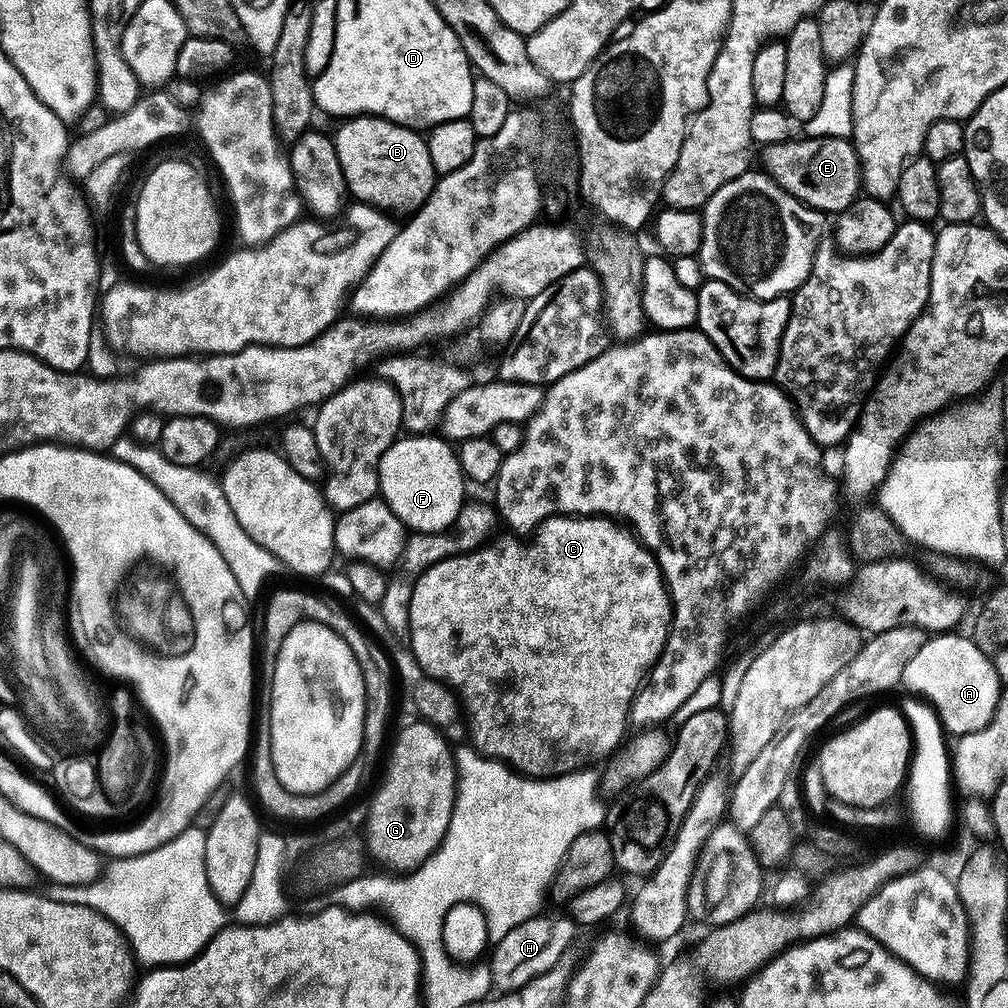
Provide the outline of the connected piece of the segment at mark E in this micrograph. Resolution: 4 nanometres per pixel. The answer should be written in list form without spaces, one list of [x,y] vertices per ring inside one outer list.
[[[808,136],[793,138],[777,144],[763,145],[758,160],[761,160],[762,171],[782,190],[798,198],[811,208],[817,208],[825,214],[844,212],[861,195],[860,159],[851,139],[834,138],[833,136]]]

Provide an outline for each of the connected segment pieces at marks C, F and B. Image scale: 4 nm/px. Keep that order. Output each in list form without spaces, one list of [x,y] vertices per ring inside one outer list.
[[[557,514],[543,520],[531,533],[530,538],[521,538],[516,534],[507,535],[497,535],[491,542],[473,552],[446,558],[420,575],[414,586],[414,598],[410,598],[407,639],[418,666],[422,666],[426,675],[441,680],[456,693],[466,717],[466,732],[470,737],[471,747],[476,751],[489,756],[491,760],[501,760],[521,776],[551,778],[567,772],[579,772],[582,768],[595,765],[595,760],[603,761],[611,757],[621,747],[625,739],[624,731],[630,728],[632,699],[640,691],[640,685],[645,683],[656,661],[660,659],[668,641],[668,632],[672,628],[672,598],[668,594],[668,585],[664,582],[664,574],[660,571],[660,564],[655,556],[623,523],[615,519],[599,514]]]
[[[408,434],[397,438],[380,459],[379,495],[398,514],[405,529],[412,532],[446,531],[466,503],[466,481],[457,449],[447,439],[437,436]]]
[[[353,116],[334,132],[344,186],[361,204],[371,204],[389,214],[417,212],[430,198],[438,175],[431,165],[428,141],[415,128],[383,120],[380,116]]]

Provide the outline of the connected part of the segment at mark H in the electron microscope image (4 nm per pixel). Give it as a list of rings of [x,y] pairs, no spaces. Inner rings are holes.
[[[541,914],[514,926],[514,930],[510,930],[506,938],[495,941],[491,949],[492,960],[489,959],[487,965],[492,975],[493,989],[500,994],[514,992],[544,971],[550,970],[562,956],[562,952],[573,944],[576,931],[578,925],[568,914],[564,916]]]

